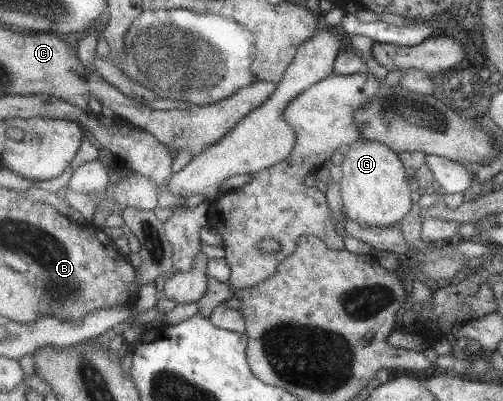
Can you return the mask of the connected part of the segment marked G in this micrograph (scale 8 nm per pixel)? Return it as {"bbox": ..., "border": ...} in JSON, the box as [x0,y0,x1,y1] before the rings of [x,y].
{"bbox":[338,142,415,226],"border":[[[378,142],[354,143],[342,150],[342,178],[338,188],[342,211],[347,219],[358,226],[390,226],[398,223],[415,199],[405,180],[404,166],[398,154]]]}

